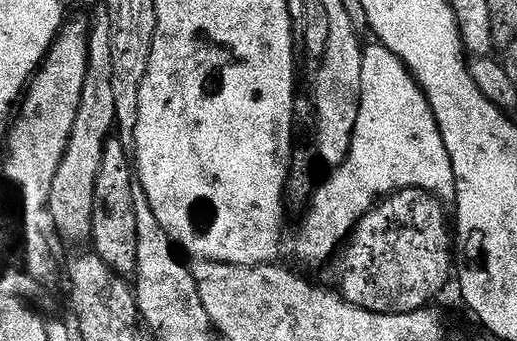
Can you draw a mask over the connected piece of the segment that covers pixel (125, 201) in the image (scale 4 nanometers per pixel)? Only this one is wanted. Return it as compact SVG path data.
M118 137L108 139L105 154L101 157L101 173L97 173L91 236L95 254L109 265L109 269L124 277L134 276L137 269L137 218L130 184L132 178L132 156Z

